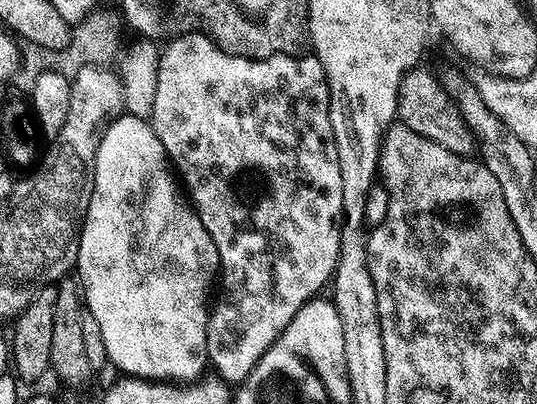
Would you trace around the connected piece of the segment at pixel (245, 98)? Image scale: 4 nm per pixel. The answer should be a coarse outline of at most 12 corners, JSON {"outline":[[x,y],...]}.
{"outline":[[185,31],[150,124],[218,247],[211,368],[247,379],[336,272],[315,55]]}

